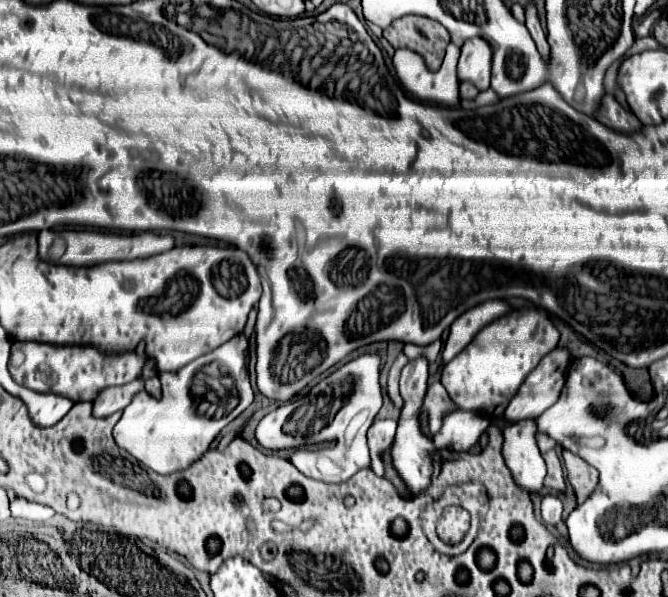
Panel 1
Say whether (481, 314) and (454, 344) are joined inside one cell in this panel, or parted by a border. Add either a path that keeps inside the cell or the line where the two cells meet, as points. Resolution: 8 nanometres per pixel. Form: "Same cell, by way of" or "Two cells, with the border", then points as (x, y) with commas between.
Same cell, by way of (468, 330)

